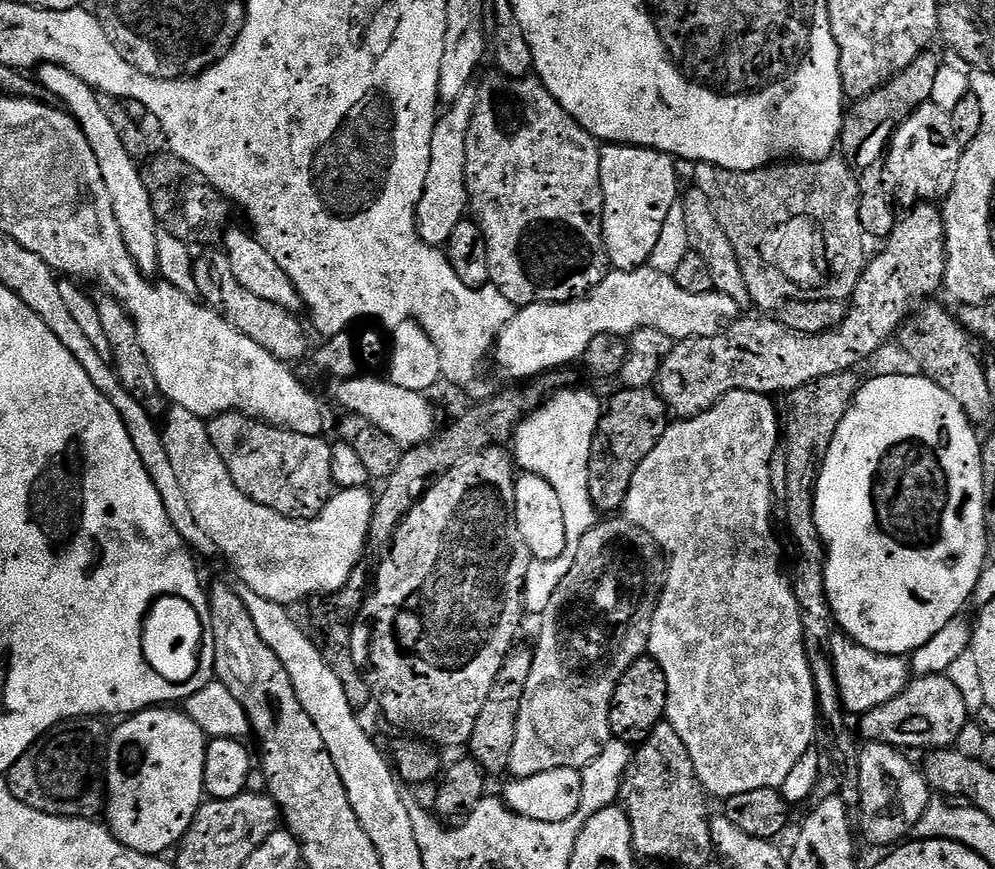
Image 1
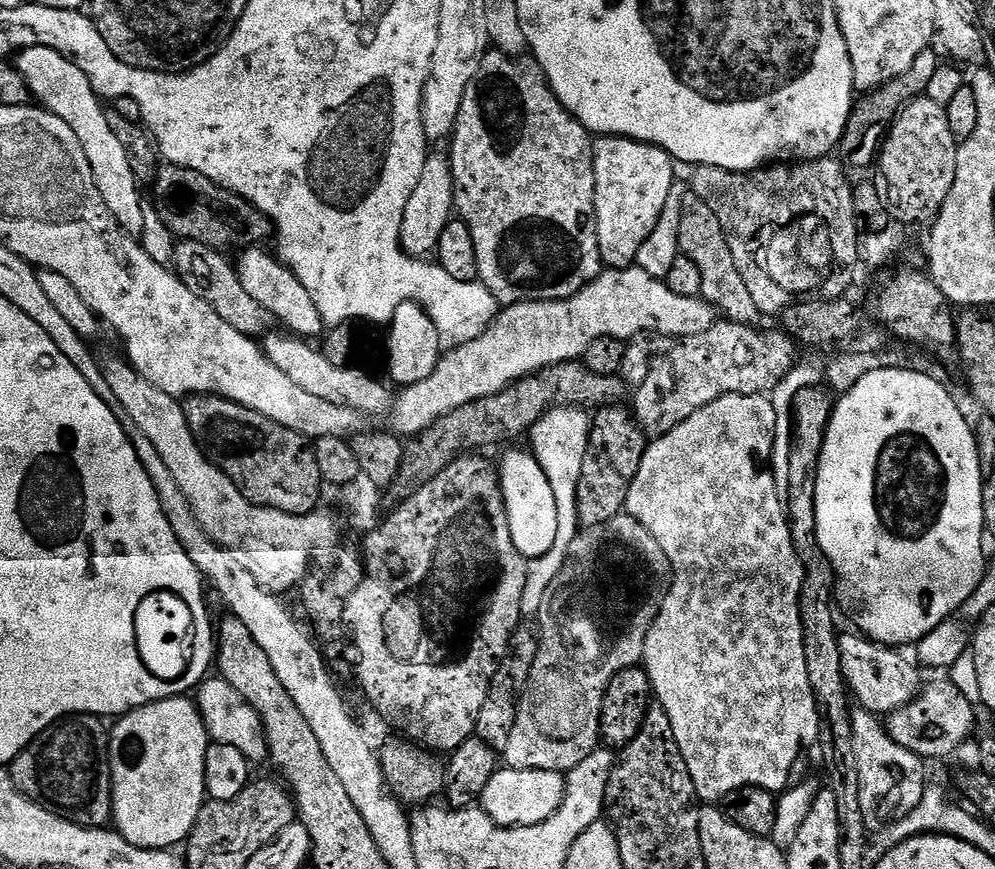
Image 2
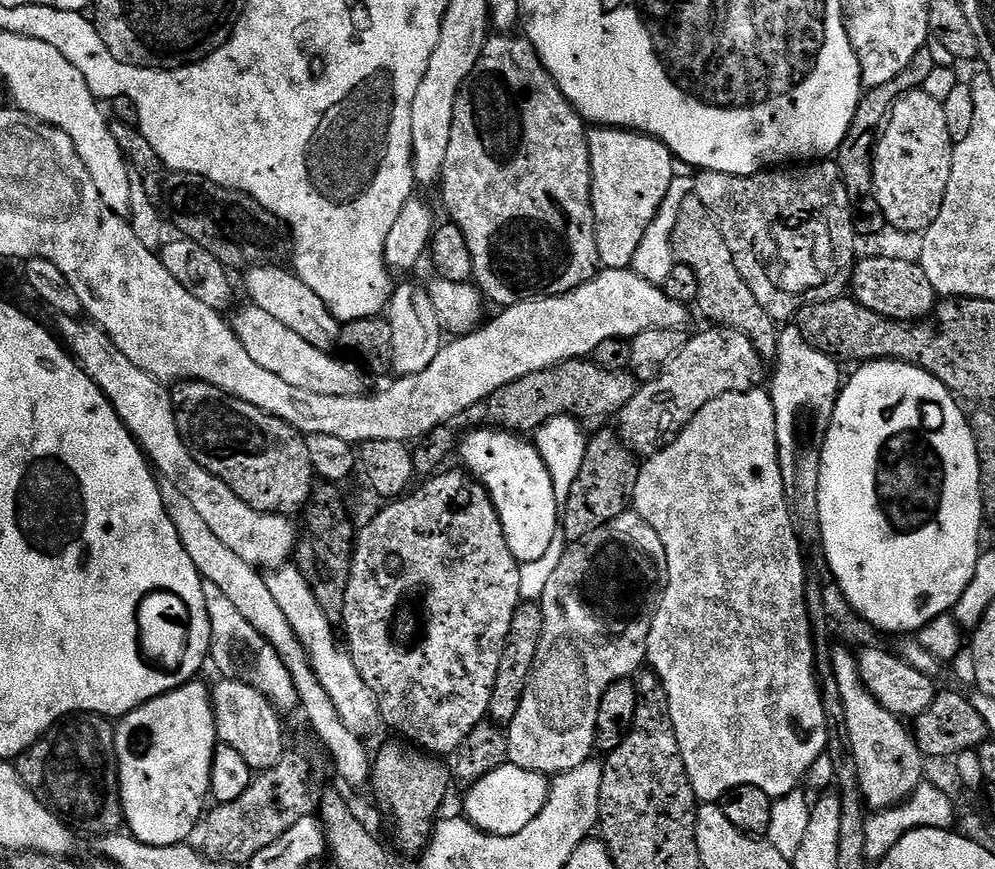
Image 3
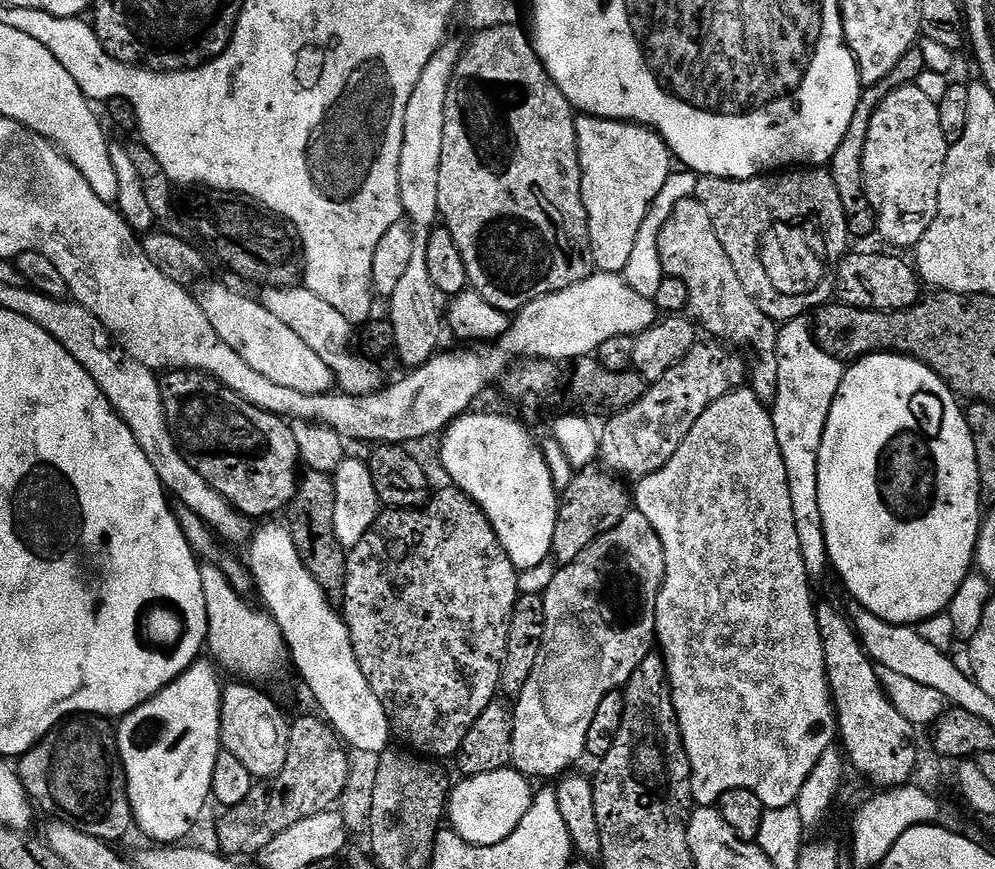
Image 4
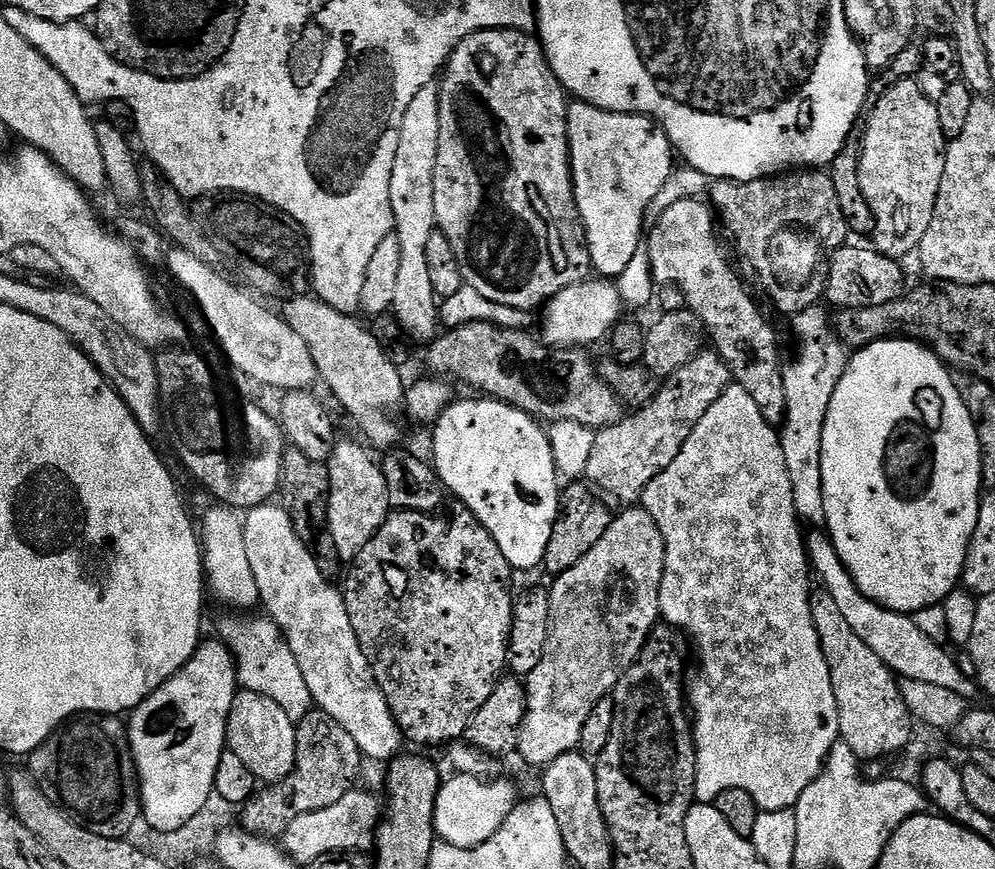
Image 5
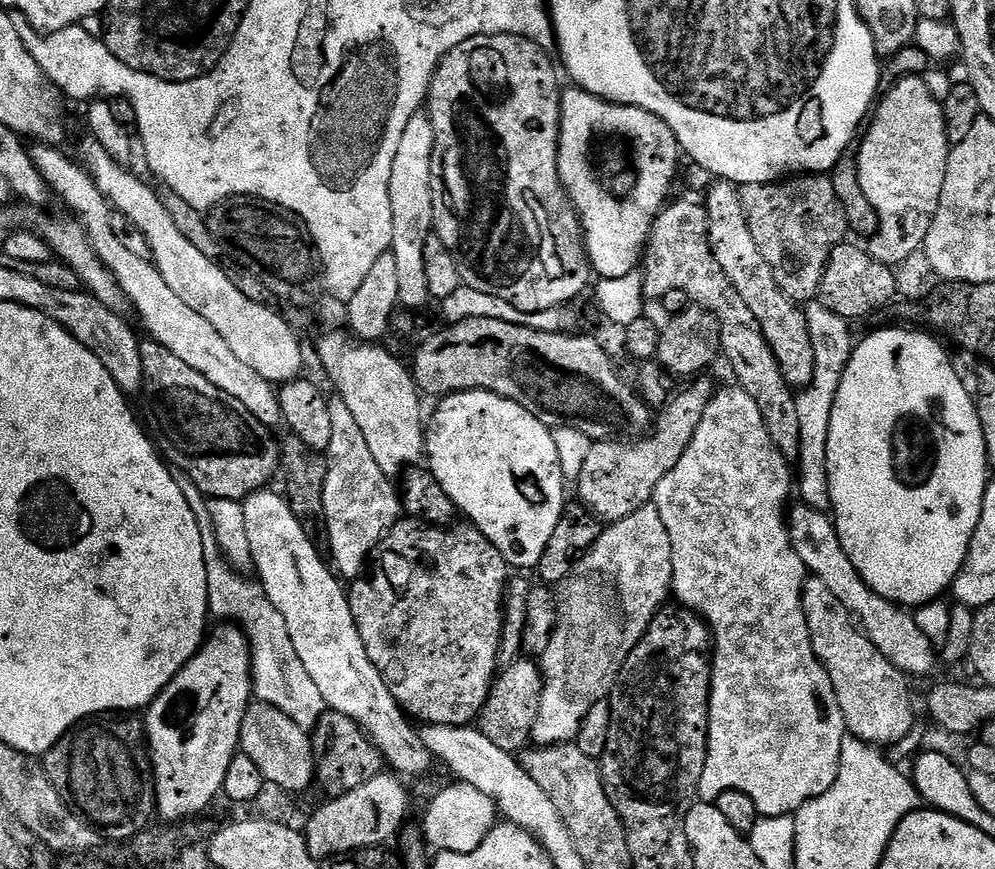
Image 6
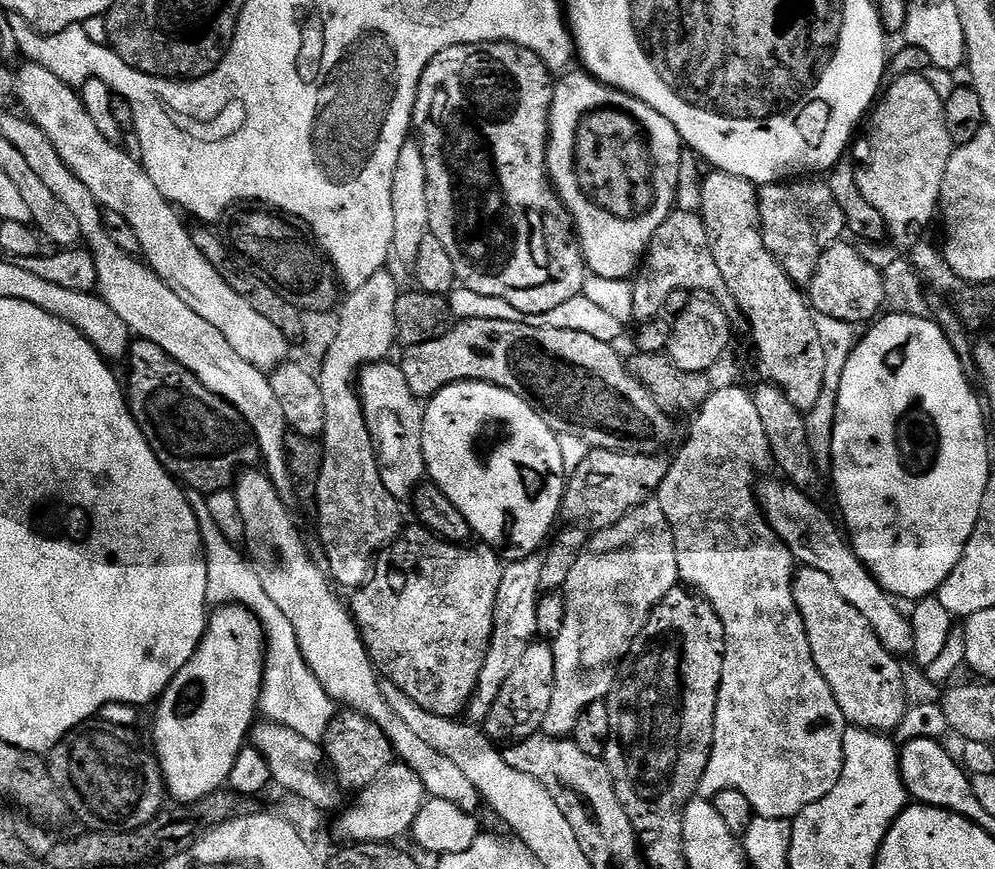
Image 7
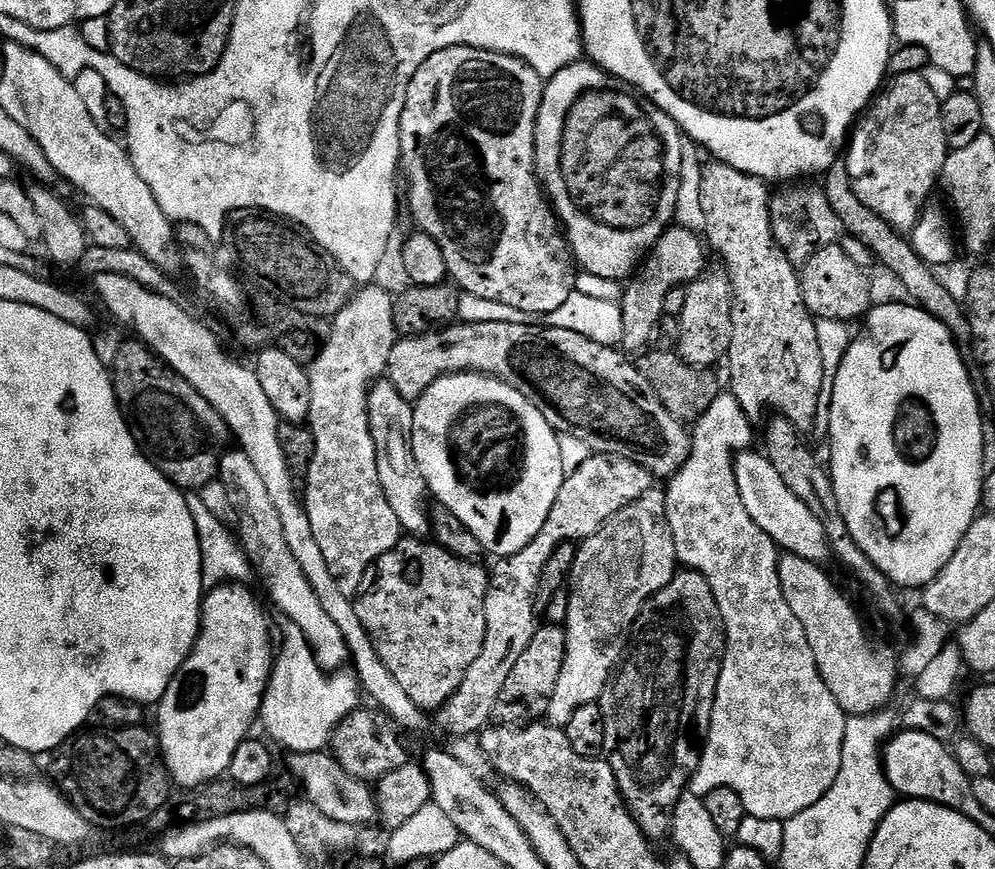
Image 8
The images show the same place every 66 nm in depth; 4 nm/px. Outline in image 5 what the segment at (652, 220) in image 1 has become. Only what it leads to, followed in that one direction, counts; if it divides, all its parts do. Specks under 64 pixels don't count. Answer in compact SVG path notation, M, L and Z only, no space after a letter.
M572 102L568 105L568 162L572 165L572 189L576 195L576 205L580 211L580 220L584 223L584 233L588 239L588 249L590 250L590 258L592 259L593 269L601 277L619 278L622 270L626 270L626 266L630 266L630 258L634 258L634 254L641 251L642 241L646 236L646 217L650 202L654 202L654 198L658 195L658 190L662 190L662 186L666 186L666 178L670 178L674 167L674 149L668 136L664 133L663 128L656 123L655 120L648 116L633 116L630 112L607 112L593 104L583 102Z

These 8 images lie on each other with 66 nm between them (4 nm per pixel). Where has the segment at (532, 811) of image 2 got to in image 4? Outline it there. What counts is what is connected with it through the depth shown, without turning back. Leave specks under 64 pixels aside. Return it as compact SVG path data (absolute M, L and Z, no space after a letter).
M494 768L491 772L483 772L477 776L461 779L461 784L451 789L446 820L451 831L457 832L467 844L477 846L494 846L514 830L518 830L518 822L526 818L526 810L530 810L534 788L531 788L529 777L523 776L515 768Z

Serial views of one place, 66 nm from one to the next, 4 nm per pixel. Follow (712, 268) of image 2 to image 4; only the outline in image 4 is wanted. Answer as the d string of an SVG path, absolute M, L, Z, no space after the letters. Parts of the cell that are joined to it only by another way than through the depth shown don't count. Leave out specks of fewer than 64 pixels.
M693 198L678 202L678 206L674 206L674 214L670 214L669 221L662 228L662 238L658 240L658 252L662 254L665 277L673 276L686 282L689 290L688 308L695 323L712 335L709 337L733 349L742 350L746 357L746 376L750 381L752 393L763 404L771 405L778 394L777 321L771 320L758 306L758 302L754 302L754 298L746 294L746 286L742 286L742 278L738 278L738 270L734 268L734 262L730 262L730 254L722 250L722 242L718 242L718 234L714 234L714 222L710 222L710 214L702 201Z

